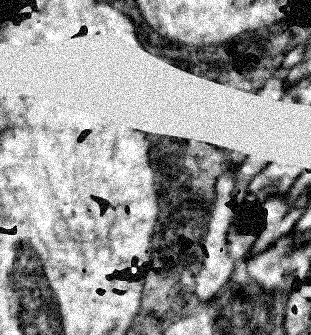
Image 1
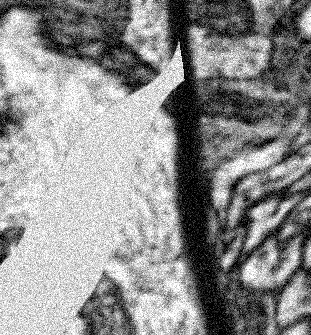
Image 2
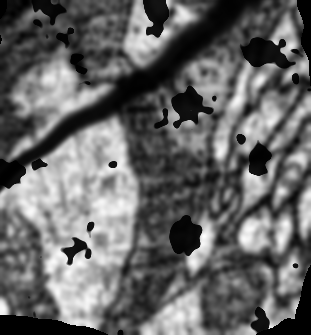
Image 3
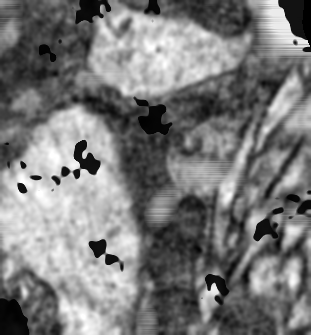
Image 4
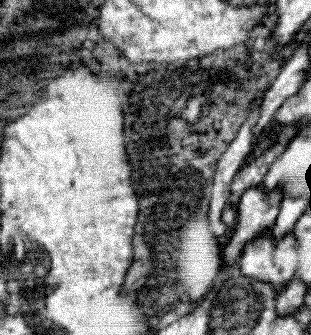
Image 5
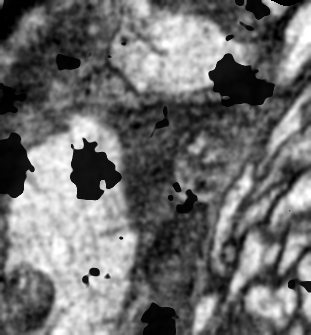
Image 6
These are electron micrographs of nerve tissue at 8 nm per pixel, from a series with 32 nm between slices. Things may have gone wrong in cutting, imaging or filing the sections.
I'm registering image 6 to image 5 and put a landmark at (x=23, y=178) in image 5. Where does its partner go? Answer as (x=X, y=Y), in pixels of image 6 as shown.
(x=27, y=209)

